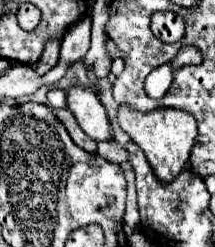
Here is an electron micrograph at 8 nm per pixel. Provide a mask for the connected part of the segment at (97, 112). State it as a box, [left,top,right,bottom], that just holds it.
[67,86,115,142]

